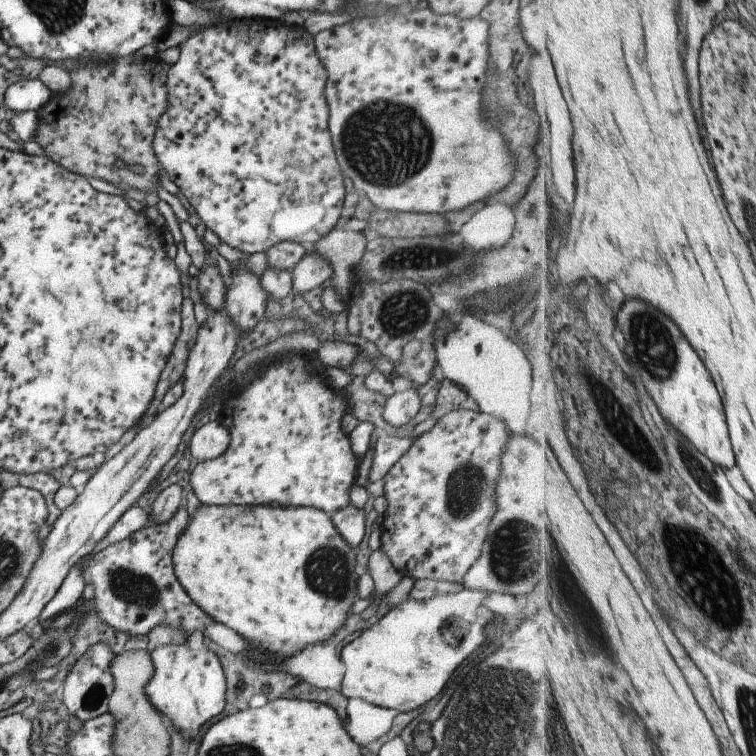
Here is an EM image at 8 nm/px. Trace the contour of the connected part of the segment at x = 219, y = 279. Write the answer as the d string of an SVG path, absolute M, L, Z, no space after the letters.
M206 262L199 269L198 286L203 302L211 310L220 310L225 306L227 280L213 264Z

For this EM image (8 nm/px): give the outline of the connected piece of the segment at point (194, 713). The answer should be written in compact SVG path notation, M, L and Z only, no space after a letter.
M188 643L158 646L152 650L151 657L154 674L144 686L144 694L148 696L148 702L152 702L152 708L158 710L174 730L180 730L180 734L191 742L206 722L228 706L229 696L222 664L216 654L206 647L192 650Z

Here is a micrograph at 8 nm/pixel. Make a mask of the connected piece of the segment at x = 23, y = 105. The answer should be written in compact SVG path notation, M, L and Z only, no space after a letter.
M19 78L14 84L10 84L10 88L4 94L4 105L8 113L19 114L37 112L50 100L52 92L34 79Z

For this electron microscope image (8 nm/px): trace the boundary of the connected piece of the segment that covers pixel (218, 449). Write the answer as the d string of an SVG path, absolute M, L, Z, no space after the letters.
M209 421L196 430L190 439L190 452L197 462L222 456L231 441L228 430L220 422Z

